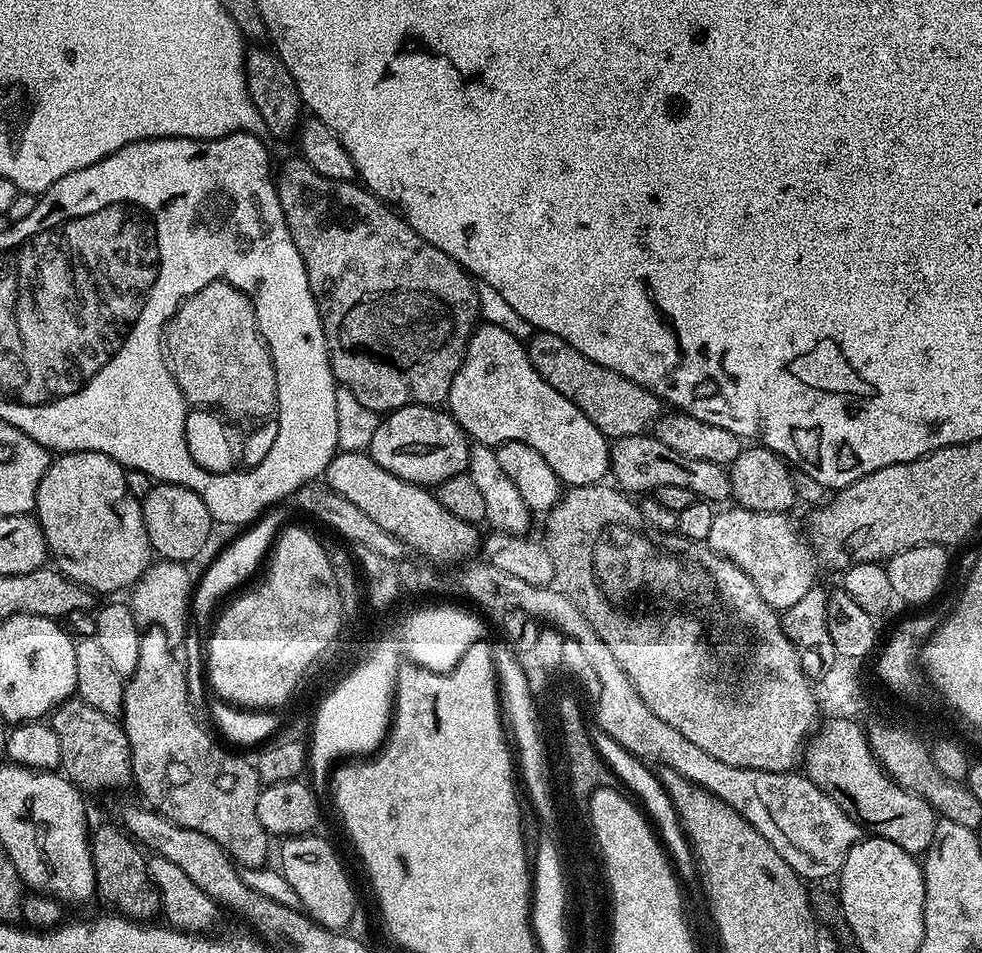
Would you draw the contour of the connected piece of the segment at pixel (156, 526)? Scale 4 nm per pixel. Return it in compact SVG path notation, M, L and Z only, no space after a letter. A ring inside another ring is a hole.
M153 483L150 494L142 502L144 509L144 525L148 535L151 551L164 560L181 562L195 561L200 547L208 540L208 535L214 529L214 521L210 510L206 510L206 502L198 498L194 490L177 484Z

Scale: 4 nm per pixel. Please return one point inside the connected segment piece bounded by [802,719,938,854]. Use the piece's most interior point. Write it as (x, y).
(839, 760)

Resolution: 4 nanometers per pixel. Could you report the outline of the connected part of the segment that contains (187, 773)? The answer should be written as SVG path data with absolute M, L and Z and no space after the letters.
M149 627L140 637L138 666L124 685L122 723L132 755L135 787L140 787L147 803L170 822L198 830L198 834L206 834L206 838L214 838L214 842L218 842L218 846L222 846L222 850L242 868L263 868L269 863L270 837L262 822L258 822L258 794L262 785L256 765L249 757L247 760L244 756L227 752L228 748L200 725L192 709L194 701L187 690L185 665L176 661L168 644L171 644L170 637L161 628Z

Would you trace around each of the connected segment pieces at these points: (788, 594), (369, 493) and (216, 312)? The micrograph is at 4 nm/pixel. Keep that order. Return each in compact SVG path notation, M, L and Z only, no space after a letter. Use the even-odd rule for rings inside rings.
M739 506L731 507L725 512L717 511L714 522L710 525L710 534L706 541L708 547L742 569L752 579L754 586L758 586L758 594L762 594L762 598L771 608L783 610L794 606L794 602L799 602L814 587L812 575L815 574L817 565L814 563L814 552L809 541L802 535L801 529L799 532L788 521L787 515L755 512Z
M340 450L330 462L326 473L333 492L340 493L364 510L382 531L396 537L400 544L411 547L429 561L460 560L467 552L481 547L482 536L473 525L460 521L427 487L411 484L390 470L382 470L364 450Z
M216 281L211 283L210 286L204 287L198 294L187 297L184 303L177 308L175 315L168 322L164 334L164 341L173 376L178 382L179 388L182 390L185 399L188 400L191 405L202 408L215 408L219 411L224 410L230 415L238 416L240 418L258 418L256 420L265 419L275 411L277 376L273 366L273 358L269 353L267 345L263 341L260 329L257 326L257 316L256 312L253 310L252 301L244 292L238 291L232 284L228 284L224 281Z

